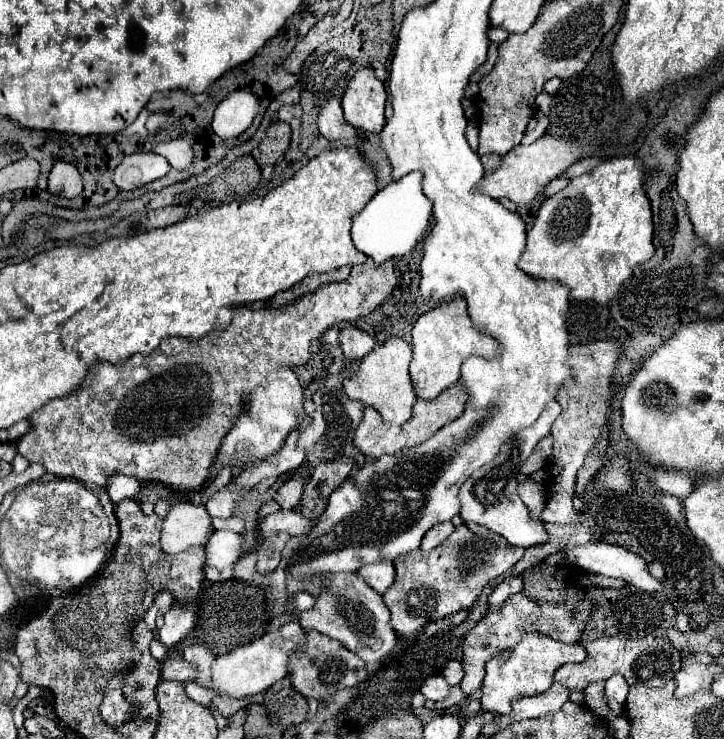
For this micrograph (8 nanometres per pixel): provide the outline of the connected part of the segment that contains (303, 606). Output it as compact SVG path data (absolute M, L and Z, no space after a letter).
M297 593L297 595L293 597L293 607L295 607L297 611L307 611L307 609L313 607L313 603L315 603L315 599L313 599L309 593Z

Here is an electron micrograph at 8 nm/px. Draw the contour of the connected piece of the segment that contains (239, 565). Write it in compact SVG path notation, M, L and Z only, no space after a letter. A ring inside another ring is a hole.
M249 551L247 555L243 555L243 557L235 563L235 567L233 567L233 577L235 577L235 579L241 579L241 581L253 581L255 575L257 575L255 563L257 563L257 555L255 555L255 551Z

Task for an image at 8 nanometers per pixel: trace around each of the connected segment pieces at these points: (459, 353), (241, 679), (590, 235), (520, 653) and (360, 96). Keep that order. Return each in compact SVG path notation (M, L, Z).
M463 297L441 303L435 309L421 315L413 327L413 363L409 367L411 379L417 389L417 397L435 399L441 391L459 381L461 363L469 355L495 357L497 341L483 329L479 329L467 313L467 303Z
M291 621L291 623L283 625L281 629L259 637L257 641L253 641L249 645L237 647L225 655L217 655L215 663L211 667L209 689L213 689L221 697L231 697L231 699L245 699L249 695L263 693L287 675L289 655L295 649L303 647L303 643L305 643L305 631L301 629L301 625L297 621Z
M635 155L613 157L597 165L589 173L571 179L571 183L545 199L535 225L527 235L525 251L519 259L519 269L539 279L555 279L569 287L573 301L595 301L607 305L625 279L633 275L633 269L651 259L653 247L653 215L643 185L641 159Z
M525 633L523 639L507 649L495 655L487 663L487 675L483 681L483 695L481 705L485 711L497 713L497 715L509 715L511 713L511 701L517 697L533 697L537 693L547 691L553 685L553 673L565 665L565 663L581 663L585 659L585 649L581 645L567 645L553 641L551 637L539 635L539 633Z
M371 67L359 69L341 99L345 119L365 133L379 133L385 125L387 93Z

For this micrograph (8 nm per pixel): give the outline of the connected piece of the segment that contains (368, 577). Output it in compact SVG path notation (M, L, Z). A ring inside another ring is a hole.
M383 559L377 563L369 563L365 567L359 569L359 575L377 591L377 593L385 593L387 587L395 581L395 567L393 561Z

